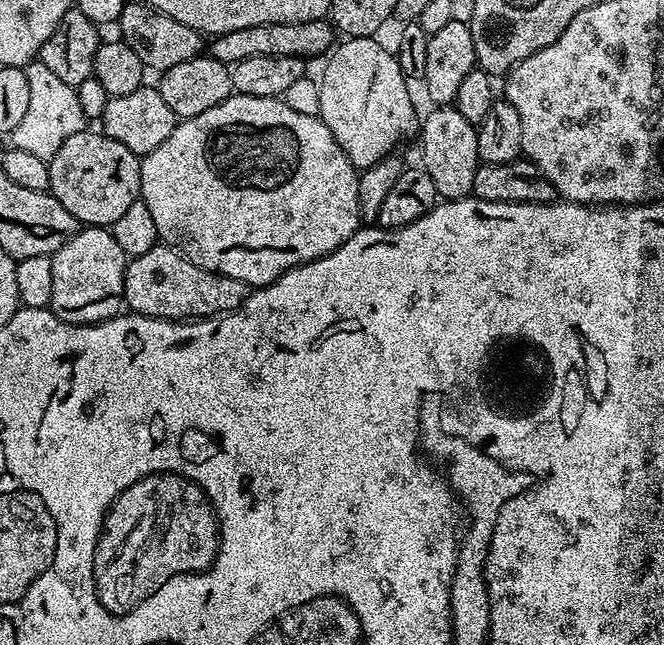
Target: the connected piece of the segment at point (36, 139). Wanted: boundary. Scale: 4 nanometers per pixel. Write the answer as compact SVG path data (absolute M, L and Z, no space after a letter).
M33 62L24 68L26 82L30 86L30 107L26 109L26 114L22 117L22 122L18 122L16 129L10 133L11 147L18 150L26 150L29 154L36 155L43 160L51 160L54 154L58 154L58 146L66 142L66 138L74 138L74 134L85 131L86 119L82 112L81 103L77 89L71 88L62 78L57 78L49 68L39 62Z

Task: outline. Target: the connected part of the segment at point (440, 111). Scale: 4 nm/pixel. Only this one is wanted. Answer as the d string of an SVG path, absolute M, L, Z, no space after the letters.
M436 106L428 117L423 117L420 136L420 148L424 151L422 166L434 178L437 197L444 200L460 200L472 195L474 174L482 161L478 154L476 141L477 125L471 124L455 106Z

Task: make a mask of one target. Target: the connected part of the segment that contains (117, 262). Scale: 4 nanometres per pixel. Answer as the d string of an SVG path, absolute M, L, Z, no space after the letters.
M84 226L52 253L54 294L51 310L68 324L100 324L117 315L124 304L124 275L129 257L104 226Z

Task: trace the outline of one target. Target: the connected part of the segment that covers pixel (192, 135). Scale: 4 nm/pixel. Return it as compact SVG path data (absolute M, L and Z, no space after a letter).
M233 94L218 106L210 106L210 110L202 110L202 114L181 119L176 129L149 156L140 162L140 199L149 208L154 218L154 226L158 226L158 234L163 243L177 248L190 262L218 274L226 274L230 278L238 278L253 289L263 288L274 282L286 270L309 264L311 260L322 258L338 246L342 246L362 227L360 207L358 206L358 178L360 172L342 154L342 146L334 142L334 134L324 125L319 116L298 114L290 110L287 99L271 96L270 98L254 98Z

